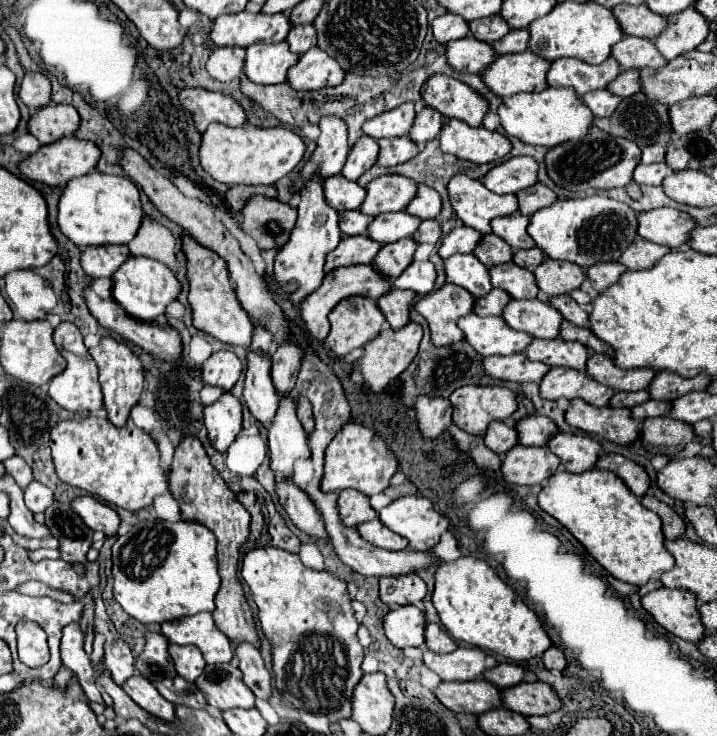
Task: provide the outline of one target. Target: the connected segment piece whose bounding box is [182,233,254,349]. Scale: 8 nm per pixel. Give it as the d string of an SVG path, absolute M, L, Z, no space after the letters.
M182 233L182 251L186 255L186 279L188 279L188 303L192 307L192 323L196 329L212 335L214 339L228 343L228 345L240 345L244 349L250 347L252 339L252 319L248 313L240 307L234 287L230 283L226 261L220 259L214 251L202 247L196 243L190 235Z

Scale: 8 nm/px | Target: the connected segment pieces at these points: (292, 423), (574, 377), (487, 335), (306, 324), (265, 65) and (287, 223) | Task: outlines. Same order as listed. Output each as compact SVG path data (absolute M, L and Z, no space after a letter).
M282 395L276 419L268 429L270 447L270 469L276 477L292 477L292 465L296 459L308 459L308 435L296 417L296 399Z
M550 367L544 379L540 381L540 397L544 399L584 399L594 407L608 405L608 399L614 395L610 387L596 383L584 371L568 369L568 367Z
M470 313L458 319L458 327L464 333L464 341L468 341L482 357L520 353L534 339L530 335L512 331L500 317L478 317Z
M356 265L356 267L340 267L338 271L330 271L328 275L324 275L322 285L308 295L308 299L304 299L300 303L300 319L302 319L302 327L306 331L304 339L316 339L316 341L324 341L330 329L328 323L328 313L346 297L352 295L360 295L360 297L368 297L368 299L378 299L380 295L384 295L388 289L392 287L392 283L388 279L384 279L382 275L378 275L376 269L372 269L372 265Z
M286 41L280 43L256 43L246 47L244 75L260 85L276 85L286 81L286 73L296 65L298 55L290 51Z
M252 195L240 215L238 227L248 233L260 249L282 249L296 223L294 207L264 195Z

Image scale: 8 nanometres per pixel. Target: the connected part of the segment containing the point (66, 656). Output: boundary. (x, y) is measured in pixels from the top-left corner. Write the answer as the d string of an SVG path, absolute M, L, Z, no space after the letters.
M70 623L62 629L64 637L62 637L62 645L60 645L60 651L62 651L62 663L72 669L78 677L78 683L84 691L84 695L90 699L90 701L96 701L96 703L102 703L102 697L100 697L100 691L96 687L96 681L94 681L94 669L90 665L90 659L88 655L84 653L84 635L80 631L80 625L78 623Z

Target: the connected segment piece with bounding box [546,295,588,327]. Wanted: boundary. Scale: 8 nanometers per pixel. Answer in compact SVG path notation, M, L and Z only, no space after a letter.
M558 295L558 297L548 297L546 301L548 301L554 309L558 309L558 311L562 313L562 317L568 319L570 323L580 325L580 327L588 325L588 313L582 311L572 297L568 297L568 295Z

